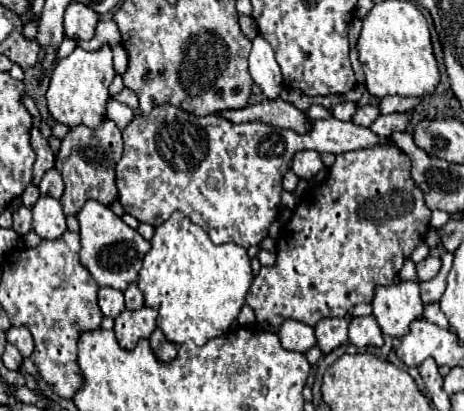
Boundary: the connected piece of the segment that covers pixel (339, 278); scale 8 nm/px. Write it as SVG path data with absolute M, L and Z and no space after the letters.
M392 143L336 155L328 177L298 199L286 231L282 227L276 239L276 265L262 267L248 291L246 303L254 309L258 325L268 323L278 329L290 317L314 327L322 317L346 317L350 307L370 303L376 285L392 285L412 249L424 241L430 229L432 211L424 203L424 193L412 181L410 167L410 157Z

